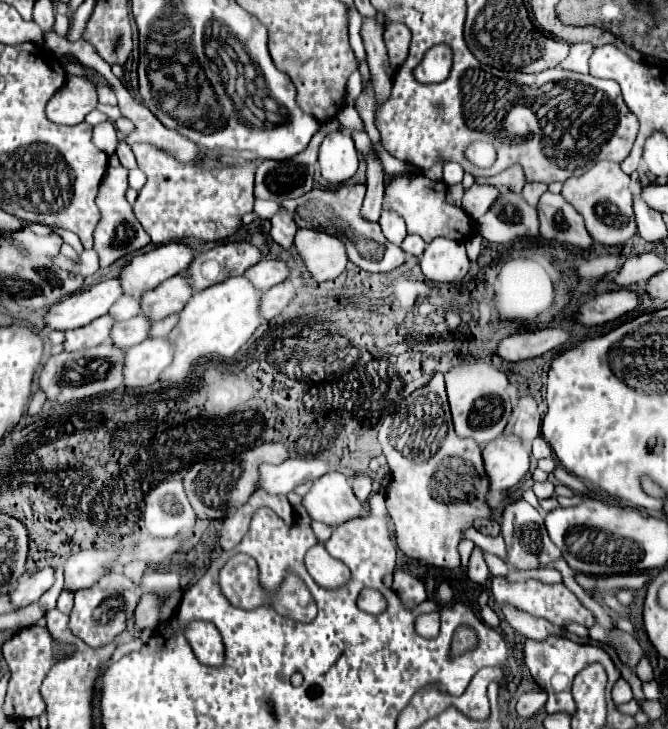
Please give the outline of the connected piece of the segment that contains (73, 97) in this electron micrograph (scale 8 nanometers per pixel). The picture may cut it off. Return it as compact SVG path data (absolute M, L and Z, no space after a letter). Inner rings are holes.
M68 76L62 90L46 106L48 120L56 124L80 124L96 108L96 86L80 76Z

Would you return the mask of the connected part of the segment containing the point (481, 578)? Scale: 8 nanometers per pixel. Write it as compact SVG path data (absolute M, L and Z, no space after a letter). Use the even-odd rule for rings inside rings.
M474 548L472 556L470 556L468 576L470 576L470 580L472 580L472 582L476 582L476 584L484 584L484 582L488 582L488 580L490 580L490 572L488 572L486 562L484 558L480 556L478 548Z

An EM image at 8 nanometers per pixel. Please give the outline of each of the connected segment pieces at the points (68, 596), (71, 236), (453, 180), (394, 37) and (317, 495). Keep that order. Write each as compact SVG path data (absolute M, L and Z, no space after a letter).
M63 590L57 600L56 607L65 614L70 614L74 605L74 593Z
M55 228L55 233L60 235L63 241L72 246L78 254L83 252L84 248L76 234L61 228Z
M458 162L444 164L444 182L446 184L458 184L458 182L462 182L462 176L464 176L464 170Z
M393 22L390 26L386 26L386 34L384 34L384 42L388 48L388 58L392 68L400 68L402 62L406 60L409 52L410 30L405 24Z
M328 472L314 480L302 504L312 520L330 526L344 524L362 514L362 504L354 496L348 476L342 472Z

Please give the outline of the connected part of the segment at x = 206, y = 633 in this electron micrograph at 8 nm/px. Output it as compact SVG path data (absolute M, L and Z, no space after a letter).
M190 622L184 626L184 636L190 642L196 658L204 666L218 668L224 662L224 644L218 628L212 622Z

